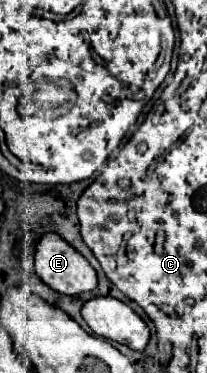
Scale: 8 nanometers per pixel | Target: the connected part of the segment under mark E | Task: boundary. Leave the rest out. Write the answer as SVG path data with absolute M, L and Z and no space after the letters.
M44 233L40 237L34 257L36 257L36 273L38 273L38 277L58 293L78 295L78 293L92 291L96 287L96 271L92 269L92 265L86 261L84 255L80 255L70 243L66 243L56 233Z

